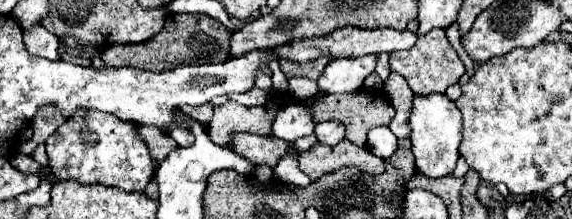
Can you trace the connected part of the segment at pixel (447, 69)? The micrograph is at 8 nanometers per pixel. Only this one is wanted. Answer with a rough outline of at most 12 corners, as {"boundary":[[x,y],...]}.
{"boundary":[[441,28],[409,50],[389,66],[417,96],[457,84],[465,72]]}

